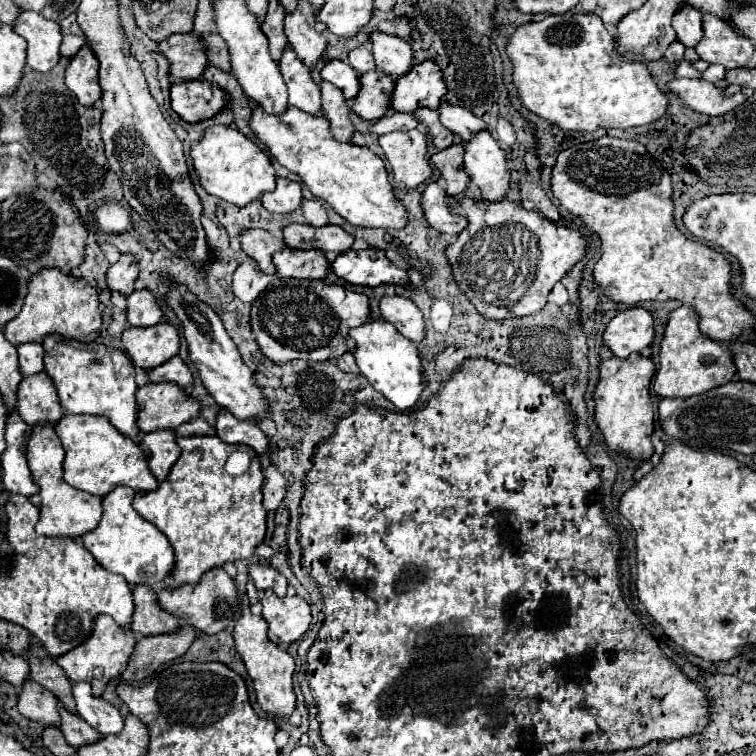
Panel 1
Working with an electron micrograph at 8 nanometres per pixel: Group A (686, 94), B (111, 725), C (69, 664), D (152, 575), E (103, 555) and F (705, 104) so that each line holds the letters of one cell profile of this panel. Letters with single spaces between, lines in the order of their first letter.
A F
B
C
D E

